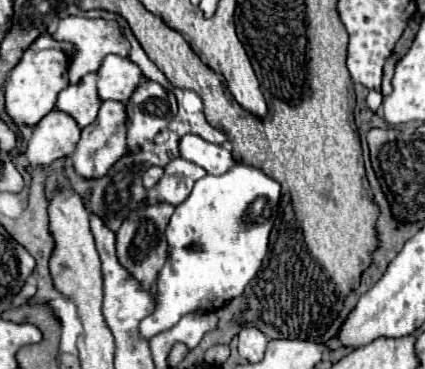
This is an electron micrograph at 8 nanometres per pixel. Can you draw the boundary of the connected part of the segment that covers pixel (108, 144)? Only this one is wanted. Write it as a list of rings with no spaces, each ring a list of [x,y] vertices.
[[[102,101],[98,117],[92,125],[82,129],[82,137],[72,153],[72,165],[76,173],[86,179],[98,179],[126,153],[126,105],[120,101]]]

